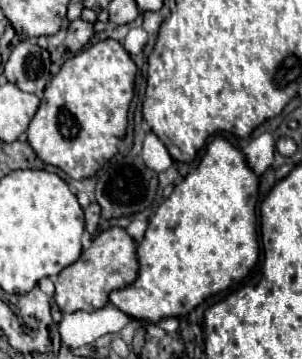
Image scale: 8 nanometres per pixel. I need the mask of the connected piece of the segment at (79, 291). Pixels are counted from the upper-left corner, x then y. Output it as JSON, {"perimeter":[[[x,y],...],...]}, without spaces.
{"perimeter":[[[123,228],[103,230],[93,238],[89,250],[83,250],[71,266],[59,272],[55,280],[55,302],[61,312],[93,312],[109,302],[109,292],[129,286],[137,278],[137,270],[139,266],[135,254],[135,240]]]}

